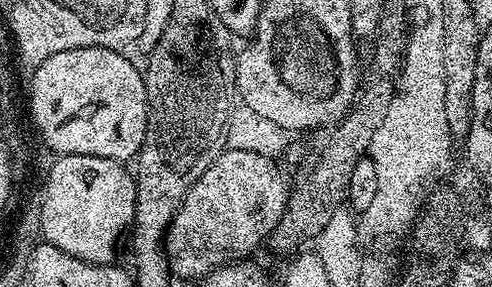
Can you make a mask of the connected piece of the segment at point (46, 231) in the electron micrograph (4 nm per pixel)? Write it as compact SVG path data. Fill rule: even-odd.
M96 155L59 156L40 189L41 236L45 244L60 247L60 251L93 265L111 264L118 240L123 240L134 220L136 177L126 168L121 161Z

